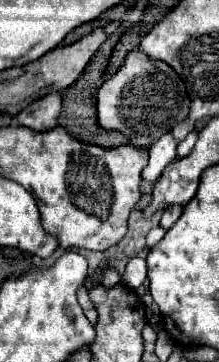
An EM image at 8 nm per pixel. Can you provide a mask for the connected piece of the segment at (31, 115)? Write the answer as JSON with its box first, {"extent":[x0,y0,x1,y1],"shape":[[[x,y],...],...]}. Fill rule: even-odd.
{"extent":[18,92,60,132],"shape":[[[50,92],[46,94],[44,98],[32,102],[30,106],[26,106],[18,116],[18,124],[22,126],[28,126],[28,128],[34,128],[38,132],[44,132],[44,130],[50,130],[56,126],[56,120],[58,120],[58,114],[60,114],[60,94],[58,92]]]}

